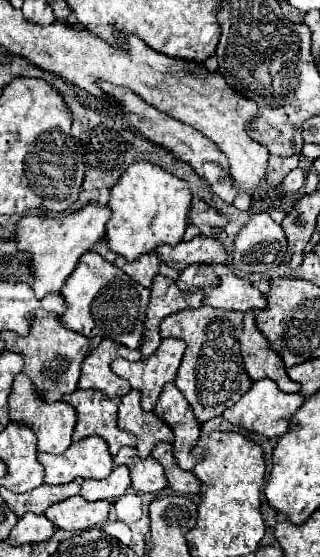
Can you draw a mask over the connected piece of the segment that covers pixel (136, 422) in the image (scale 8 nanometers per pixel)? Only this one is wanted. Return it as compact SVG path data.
M137 389L121 397L119 425L137 435L137 451L141 459L145 459L159 441L173 441L173 429L153 411L143 411L141 391Z

